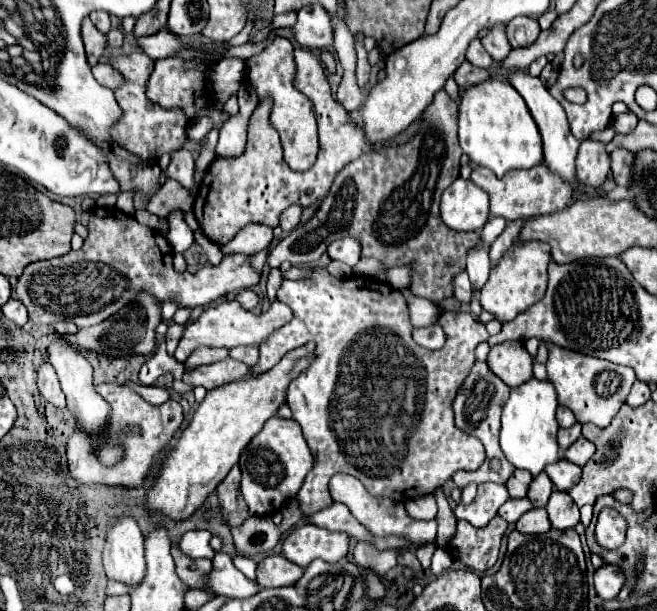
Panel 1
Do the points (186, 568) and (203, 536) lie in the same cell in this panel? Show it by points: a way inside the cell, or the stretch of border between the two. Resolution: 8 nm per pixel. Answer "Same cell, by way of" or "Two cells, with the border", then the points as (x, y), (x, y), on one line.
Two cells, with the border (177, 546), (187, 556), (190, 556), (191, 558), (212, 559)

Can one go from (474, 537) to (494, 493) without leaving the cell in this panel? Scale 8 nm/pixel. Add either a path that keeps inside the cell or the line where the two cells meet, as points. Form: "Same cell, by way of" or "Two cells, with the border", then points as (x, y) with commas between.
Two cells, with the border (458, 520), (467, 520), (475, 528), (484, 528), (498, 515)

